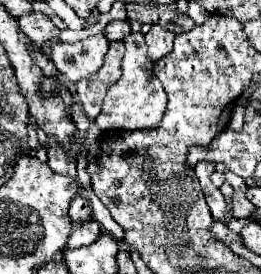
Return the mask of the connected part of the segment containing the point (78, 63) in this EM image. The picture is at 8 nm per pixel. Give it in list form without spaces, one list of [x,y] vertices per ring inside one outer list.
[[[98,34],[76,44],[54,42],[50,58],[56,64],[58,72],[76,84],[82,78],[88,78],[94,72],[98,72],[106,52],[108,52],[108,40],[102,34]]]

